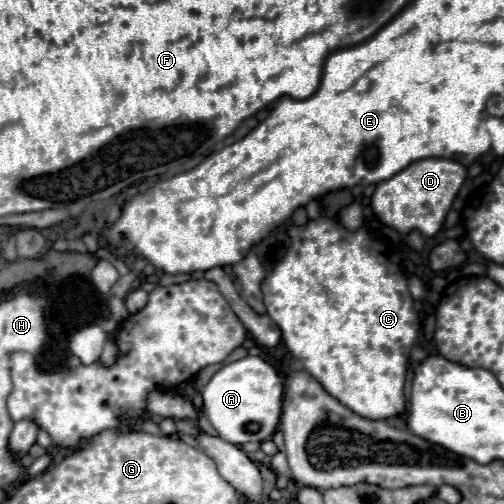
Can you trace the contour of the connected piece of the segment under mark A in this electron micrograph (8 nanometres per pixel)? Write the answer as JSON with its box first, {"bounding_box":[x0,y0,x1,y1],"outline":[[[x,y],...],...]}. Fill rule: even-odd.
{"bounding_box":[202,357,284,445],"outline":[[[244,357],[240,361],[224,365],[206,383],[202,391],[202,409],[210,419],[218,435],[234,445],[244,445],[252,441],[268,441],[278,427],[282,413],[282,393],[284,383],[278,371],[260,357]]]}

